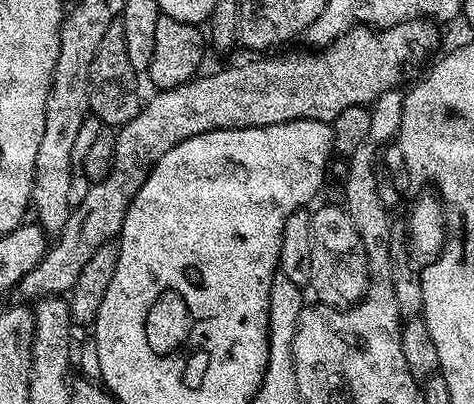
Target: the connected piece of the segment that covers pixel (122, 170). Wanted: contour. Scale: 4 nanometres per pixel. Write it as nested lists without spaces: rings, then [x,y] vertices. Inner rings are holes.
[[[419,19],[413,22],[412,27],[409,24],[393,25],[390,29],[372,29],[369,27],[359,27],[350,29],[344,36],[333,41],[330,46],[323,48],[321,51],[306,51],[310,53],[290,53],[287,57],[270,57],[267,61],[250,61],[247,65],[238,65],[235,69],[222,69],[219,73],[210,73],[207,77],[203,75],[195,76],[193,81],[186,81],[180,87],[175,89],[164,89],[155,92],[154,98],[150,102],[143,104],[139,108],[136,119],[132,119],[128,124],[121,126],[116,133],[116,151],[114,152],[114,162],[110,168],[109,175],[100,183],[94,183],[87,188],[84,195],[84,203],[73,206],[70,211],[70,218],[68,223],[64,223],[61,233],[57,234],[56,240],[58,241],[49,246],[48,252],[42,258],[40,264],[37,265],[32,271],[28,271],[28,275],[24,275],[24,279],[20,279],[16,286],[16,293],[19,293],[24,300],[30,301],[26,303],[34,303],[44,297],[56,297],[59,295],[69,294],[73,289],[76,279],[80,279],[80,271],[84,271],[88,259],[92,259],[92,254],[98,248],[104,247],[104,243],[115,240],[118,234],[121,233],[124,227],[124,215],[128,215],[128,207],[132,207],[132,203],[136,199],[136,195],[140,191],[140,187],[144,183],[144,179],[150,174],[150,169],[164,156],[168,151],[172,151],[172,147],[176,147],[180,143],[184,143],[184,139],[192,139],[196,135],[204,135],[208,131],[216,131],[217,129],[255,129],[261,125],[279,125],[285,121],[325,121],[332,123],[336,119],[336,115],[340,115],[340,111],[344,111],[348,107],[356,107],[357,105],[365,105],[367,107],[373,106],[374,101],[380,96],[387,93],[392,88],[392,81],[390,77],[395,77],[396,80],[402,81],[414,69],[414,57],[410,54],[410,49],[419,49],[422,53],[430,53],[434,49],[434,40],[437,39],[438,33],[434,29],[433,24],[427,23],[425,20]]]

